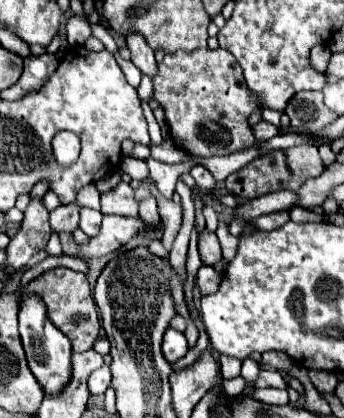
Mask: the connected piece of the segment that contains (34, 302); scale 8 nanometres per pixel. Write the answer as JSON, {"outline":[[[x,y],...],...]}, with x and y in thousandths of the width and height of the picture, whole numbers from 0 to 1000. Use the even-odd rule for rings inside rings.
{"outline":[[[87,706],[87,711],[64,715],[52,768],[58,768],[58,806],[64,806],[81,878],[93,888],[93,897],[105,902],[110,921],[122,926],[128,945],[180,940],[180,931],[198,921],[198,911],[209,902],[209,868],[203,868],[209,825],[203,825],[203,811],[192,801],[180,801],[180,792],[169,792],[145,773],[145,763],[134,758],[128,725],[110,715],[110,706]]]}

